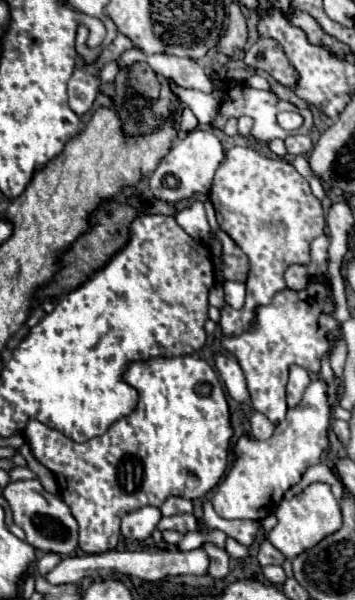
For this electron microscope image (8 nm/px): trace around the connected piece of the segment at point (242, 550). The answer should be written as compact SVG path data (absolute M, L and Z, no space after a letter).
M227 538L225 550L234 559L243 559L248 556L248 548L236 542L233 538Z

